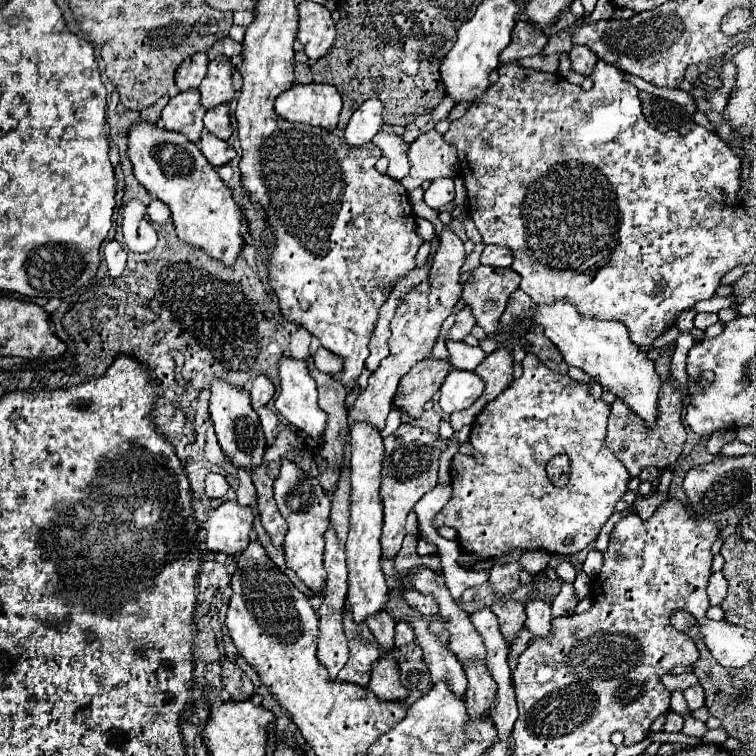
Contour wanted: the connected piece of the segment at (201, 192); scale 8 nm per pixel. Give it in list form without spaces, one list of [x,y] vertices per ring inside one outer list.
[[[137,124],[129,130],[129,160],[135,178],[147,188],[147,192],[169,206],[177,236],[183,242],[201,248],[223,266],[235,264],[245,246],[241,234],[241,206],[235,202],[231,188],[219,178],[217,170],[205,160],[193,142],[183,134],[153,124]]]

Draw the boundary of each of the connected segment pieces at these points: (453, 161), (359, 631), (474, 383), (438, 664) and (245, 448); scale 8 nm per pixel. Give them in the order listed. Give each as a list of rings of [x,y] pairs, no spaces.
[[[437,130],[421,134],[409,148],[411,170],[401,180],[407,192],[426,180],[455,178],[459,170],[459,156],[455,146],[447,144]]]
[[[345,610],[345,636],[349,640],[349,660],[337,674],[341,682],[351,682],[361,688],[367,688],[371,680],[371,668],[381,658],[379,644],[371,636],[371,630],[365,624],[353,624],[351,612]]]
[[[453,370],[445,378],[445,382],[439,390],[441,392],[439,406],[447,414],[457,412],[457,410],[465,410],[483,394],[483,388],[485,388],[485,382],[475,372]]]
[[[401,618],[403,622],[409,622],[413,632],[415,632],[415,642],[423,650],[423,660],[431,672],[431,680],[447,680],[449,688],[457,696],[465,696],[467,688],[467,678],[461,668],[461,662],[457,656],[439,642],[437,636],[429,632],[429,620],[427,618]]]
[[[215,378],[211,382],[211,402],[209,402],[209,414],[215,426],[215,434],[219,440],[221,450],[225,456],[241,468],[255,468],[261,464],[261,456],[265,450],[265,436],[259,424],[257,412],[249,404],[249,392],[245,392],[239,386],[229,384],[223,378]]]

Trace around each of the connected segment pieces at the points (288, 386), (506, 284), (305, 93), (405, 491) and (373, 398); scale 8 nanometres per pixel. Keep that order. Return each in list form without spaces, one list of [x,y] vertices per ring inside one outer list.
[[[281,358],[277,364],[277,372],[279,372],[279,380],[281,380],[281,392],[275,400],[275,408],[289,420],[289,424],[297,426],[299,430],[311,434],[313,438],[323,436],[323,430],[327,424],[327,414],[317,404],[317,384],[315,384],[313,376],[309,376],[311,372],[309,372],[307,364],[297,358]]]
[[[477,266],[463,284],[463,300],[471,306],[477,324],[489,338],[499,334],[499,318],[511,292],[519,286],[519,274],[511,268]]]
[[[293,84],[277,96],[275,112],[289,122],[333,130],[341,112],[341,96],[329,84]]]
[[[407,422],[383,440],[385,454],[383,454],[383,470],[381,470],[381,500],[383,500],[383,534],[381,534],[381,548],[383,556],[393,562],[397,556],[401,542],[405,538],[405,518],[409,510],[417,504],[417,500],[429,492],[437,484],[437,468],[439,468],[439,454],[441,450],[435,446],[435,434],[413,428]]]
[[[445,228],[439,240],[439,248],[435,254],[435,262],[429,270],[429,276],[413,286],[407,296],[403,298],[403,304],[397,308],[395,318],[391,320],[391,338],[389,338],[389,348],[391,354],[381,360],[381,366],[369,376],[367,388],[357,396],[353,410],[349,412],[349,432],[353,424],[357,422],[369,422],[375,426],[379,432],[385,428],[385,418],[391,408],[391,400],[397,392],[397,384],[403,374],[407,374],[417,362],[429,356],[429,350],[435,346],[439,338],[439,330],[443,320],[451,314],[453,306],[461,298],[461,288],[459,288],[459,278],[461,278],[461,266],[465,262],[465,250],[463,242],[449,230]]]

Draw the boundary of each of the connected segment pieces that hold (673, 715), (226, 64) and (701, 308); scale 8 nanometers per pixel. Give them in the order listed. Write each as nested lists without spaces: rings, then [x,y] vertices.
[[[669,712],[667,718],[665,718],[665,726],[663,726],[663,732],[679,732],[683,728],[683,716],[677,714],[677,712]]]
[[[217,56],[209,62],[207,76],[203,78],[201,86],[201,104],[209,110],[223,102],[231,102],[235,90],[231,84],[231,62],[227,56]]]
[[[715,294],[711,300],[703,300],[703,302],[695,304],[693,310],[697,310],[697,312],[719,312],[721,308],[729,308],[729,306],[733,306],[731,298],[719,298]]]

